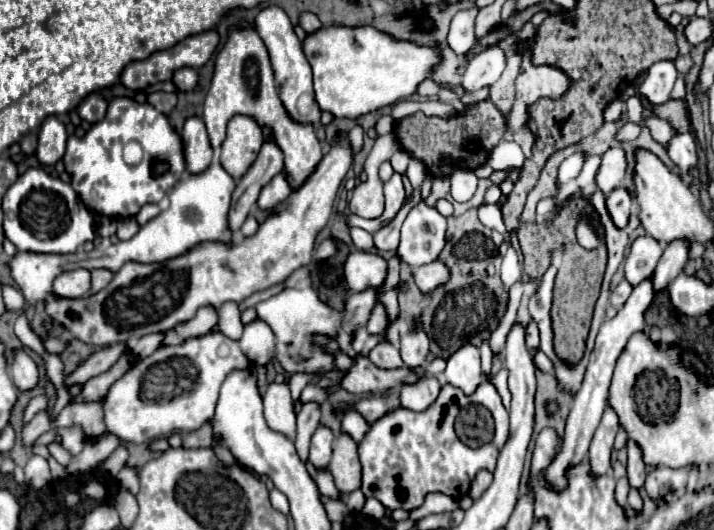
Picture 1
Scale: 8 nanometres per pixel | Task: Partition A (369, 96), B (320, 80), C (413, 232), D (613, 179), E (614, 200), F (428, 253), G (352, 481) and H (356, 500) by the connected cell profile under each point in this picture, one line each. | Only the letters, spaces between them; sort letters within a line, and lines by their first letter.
A B
C F
D
E
G
H

